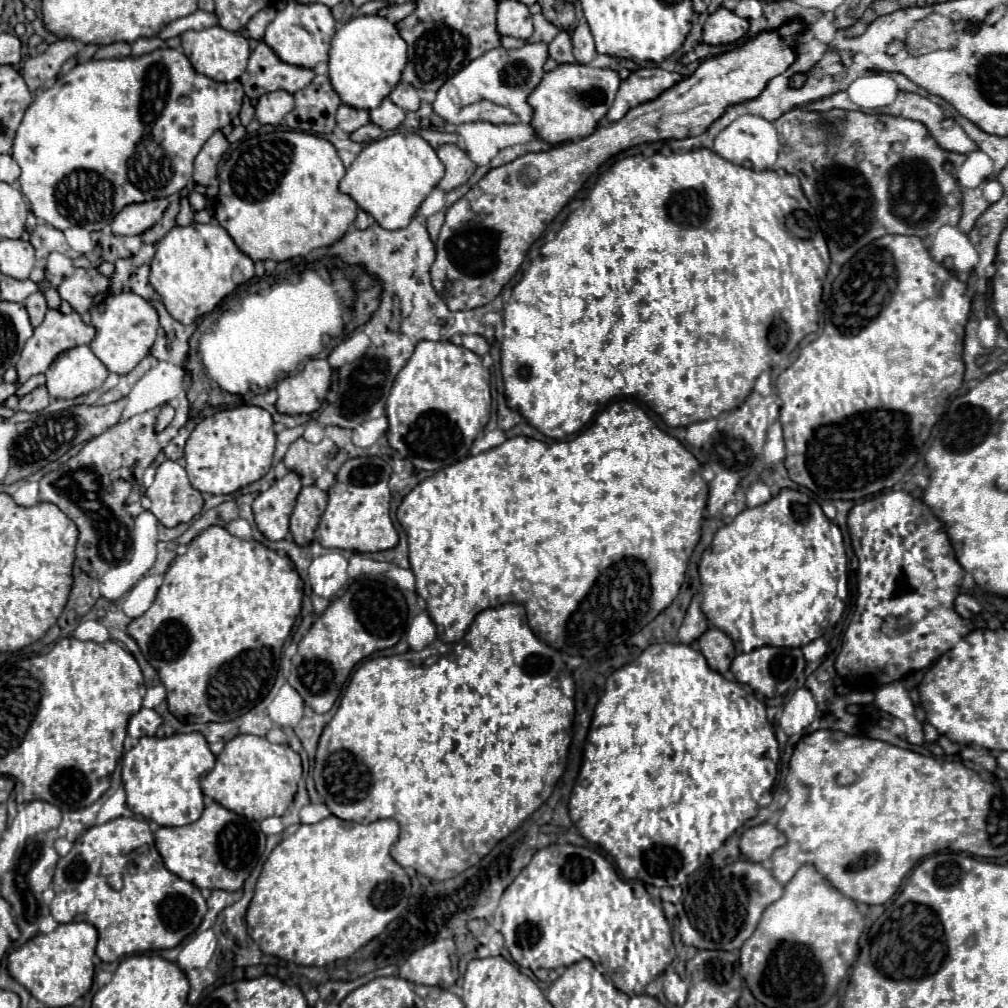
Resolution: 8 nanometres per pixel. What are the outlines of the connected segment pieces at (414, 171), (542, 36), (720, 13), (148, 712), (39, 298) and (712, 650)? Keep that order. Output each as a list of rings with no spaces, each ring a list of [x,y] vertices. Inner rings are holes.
[[[395,131],[371,141],[347,169],[339,189],[355,199],[355,203],[373,215],[385,229],[401,229],[411,223],[425,197],[437,187],[445,173],[435,149],[417,133]]]
[[[541,13],[539,15],[533,15],[533,25],[535,25],[535,33],[533,33],[533,37],[529,39],[529,43],[535,43],[535,41],[551,41],[551,39],[555,38],[557,35],[557,27],[555,25],[551,25]]]
[[[719,7],[711,13],[703,25],[703,41],[707,45],[729,45],[745,37],[749,31],[749,21],[735,15],[733,11]]]
[[[141,709],[131,717],[127,725],[127,735],[135,739],[145,735],[155,735],[157,727],[159,727],[159,715],[153,709]]]
[[[33,293],[31,297],[27,297],[25,299],[25,307],[27,307],[27,313],[29,313],[29,317],[31,317],[31,325],[33,327],[39,327],[41,325],[41,321],[43,321],[43,317],[45,317],[45,313],[47,313],[47,303],[45,303],[45,297],[43,297],[43,293]]]
[[[709,627],[699,639],[697,639],[699,651],[703,653],[703,657],[707,659],[707,665],[713,671],[719,673],[727,673],[731,661],[735,659],[735,649],[731,639],[717,627]]]

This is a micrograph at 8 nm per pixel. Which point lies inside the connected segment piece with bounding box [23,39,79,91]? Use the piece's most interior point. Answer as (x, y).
(38, 71)

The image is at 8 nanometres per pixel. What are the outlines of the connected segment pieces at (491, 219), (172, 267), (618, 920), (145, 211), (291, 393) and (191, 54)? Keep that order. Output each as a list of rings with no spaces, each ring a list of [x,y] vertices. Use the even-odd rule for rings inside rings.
[[[789,23],[777,35],[765,31],[765,35],[749,39],[741,49],[703,61],[693,75],[661,93],[655,101],[631,109],[621,121],[611,123],[609,129],[599,127],[579,141],[563,143],[541,153],[527,153],[513,163],[491,169],[445,215],[435,243],[437,259],[431,267],[431,283],[437,295],[451,311],[491,303],[515,275],[533,241],[541,237],[545,227],[575,197],[599,165],[633,145],[701,135],[723,115],[727,105],[755,99],[769,79],[783,73],[795,61],[793,47],[803,31],[805,27],[801,23]]]
[[[191,223],[187,227],[175,227],[169,235],[165,235],[165,239],[161,239],[161,243],[157,243],[153,261],[149,281],[161,295],[161,301],[171,317],[183,325],[191,325],[197,317],[213,311],[217,303],[221,303],[235,287],[255,275],[253,261],[239,251],[229,233],[217,223]],[[235,267],[237,279],[233,279]]]
[[[555,843],[537,851],[531,863],[517,875],[517,879],[505,889],[501,897],[501,935],[513,961],[531,971],[559,969],[583,959],[583,945],[591,945],[599,955],[607,957],[607,967],[617,979],[615,987],[629,997],[641,995],[649,981],[665,971],[675,959],[671,941],[671,927],[664,915],[661,900],[652,897],[645,884],[639,880],[619,877],[613,865],[593,849],[575,847],[569,843]]]
[[[169,199],[131,203],[117,213],[117,217],[111,223],[111,229],[115,235],[141,235],[161,219],[167,205]]]
[[[311,359],[307,361],[305,369],[285,377],[277,383],[279,399],[275,403],[279,413],[299,415],[299,413],[313,413],[325,401],[325,395],[331,385],[331,365],[327,359]]]
[[[219,25],[201,29],[201,31],[187,31],[181,35],[181,47],[183,53],[189,57],[193,63],[195,71],[215,79],[215,81],[235,81],[241,77],[241,73],[247,67],[247,59],[251,55],[251,45],[249,39],[243,33],[233,33],[227,31]]]

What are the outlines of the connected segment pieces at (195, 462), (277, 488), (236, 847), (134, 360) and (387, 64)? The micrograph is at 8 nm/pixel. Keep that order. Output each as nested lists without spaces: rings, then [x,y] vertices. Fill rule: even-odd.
[[[239,405],[217,411],[193,429],[185,445],[185,471],[191,485],[201,493],[229,495],[259,481],[271,469],[273,451],[275,431],[271,413],[253,405]]]
[[[291,471],[277,479],[253,501],[253,515],[259,531],[269,541],[281,541],[289,533],[289,517],[301,491],[301,477]]]
[[[213,801],[195,823],[183,827],[159,827],[155,833],[155,847],[171,873],[199,889],[237,891],[257,863],[257,831],[253,821],[247,821]]]
[[[123,291],[121,295],[125,297],[107,297],[91,309],[91,325],[97,327],[97,337],[89,345],[99,361],[119,375],[129,373],[149,353],[159,329],[159,315],[149,301],[131,291]]]
[[[361,15],[335,33],[329,49],[329,79],[345,105],[371,111],[401,81],[405,63],[407,43],[397,35],[395,23],[377,15]]]

